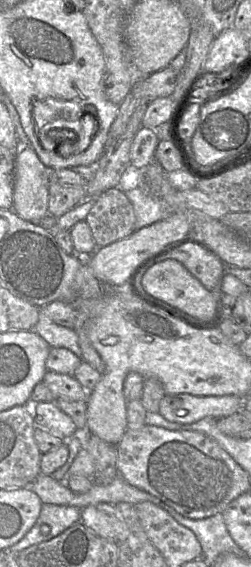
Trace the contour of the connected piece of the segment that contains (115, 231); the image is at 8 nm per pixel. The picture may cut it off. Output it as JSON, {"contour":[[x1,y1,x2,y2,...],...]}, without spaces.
{"contour":[[117,187,97,197,85,220,97,247,105,247,136,231,134,208,125,192]]}

